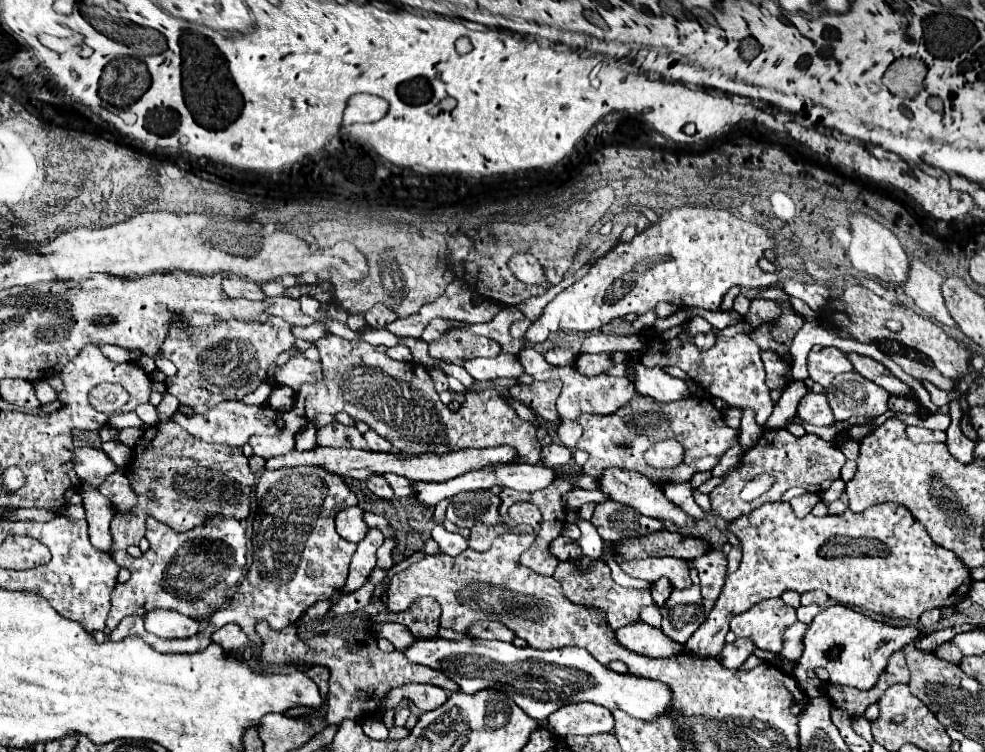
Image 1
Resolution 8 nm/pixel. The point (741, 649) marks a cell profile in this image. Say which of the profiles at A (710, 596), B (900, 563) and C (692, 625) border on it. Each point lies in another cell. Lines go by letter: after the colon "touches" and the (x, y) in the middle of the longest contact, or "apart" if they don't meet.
A: apart
B: touches (720, 649)
C: apart

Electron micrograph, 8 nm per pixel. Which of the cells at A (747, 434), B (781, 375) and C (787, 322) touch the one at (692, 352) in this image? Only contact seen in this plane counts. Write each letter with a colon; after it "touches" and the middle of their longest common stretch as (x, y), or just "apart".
A: touches (754, 417)
B: touches (764, 371)
C: touches (754, 342)

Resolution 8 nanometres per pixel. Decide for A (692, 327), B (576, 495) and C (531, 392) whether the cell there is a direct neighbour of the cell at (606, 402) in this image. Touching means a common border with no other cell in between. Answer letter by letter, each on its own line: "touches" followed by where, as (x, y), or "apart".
A: apart
B: apart
C: touches (558, 395)

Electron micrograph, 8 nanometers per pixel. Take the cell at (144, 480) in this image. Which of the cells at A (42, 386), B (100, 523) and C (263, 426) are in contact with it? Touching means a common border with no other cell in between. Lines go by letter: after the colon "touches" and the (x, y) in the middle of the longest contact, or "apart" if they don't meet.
A: apart
B: touches (111, 532)
C: touches (202, 439)

